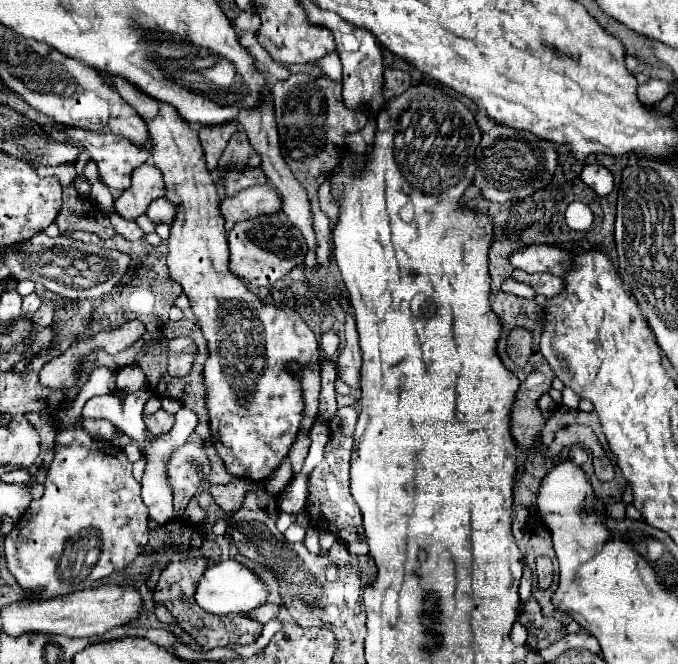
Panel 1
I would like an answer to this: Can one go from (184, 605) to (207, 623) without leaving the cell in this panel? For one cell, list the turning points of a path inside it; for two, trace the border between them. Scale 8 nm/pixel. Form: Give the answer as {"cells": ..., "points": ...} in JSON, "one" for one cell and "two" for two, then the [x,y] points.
{"cells":"one","points":[[207,620]]}

